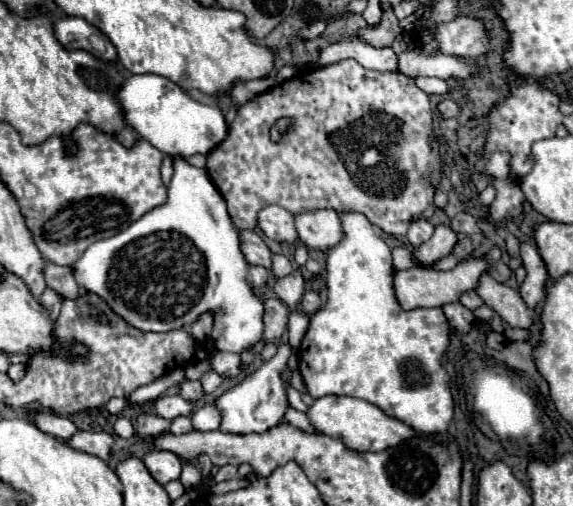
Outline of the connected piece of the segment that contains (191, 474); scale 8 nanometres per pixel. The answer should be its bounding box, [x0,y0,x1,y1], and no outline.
[179,463,203,489]

